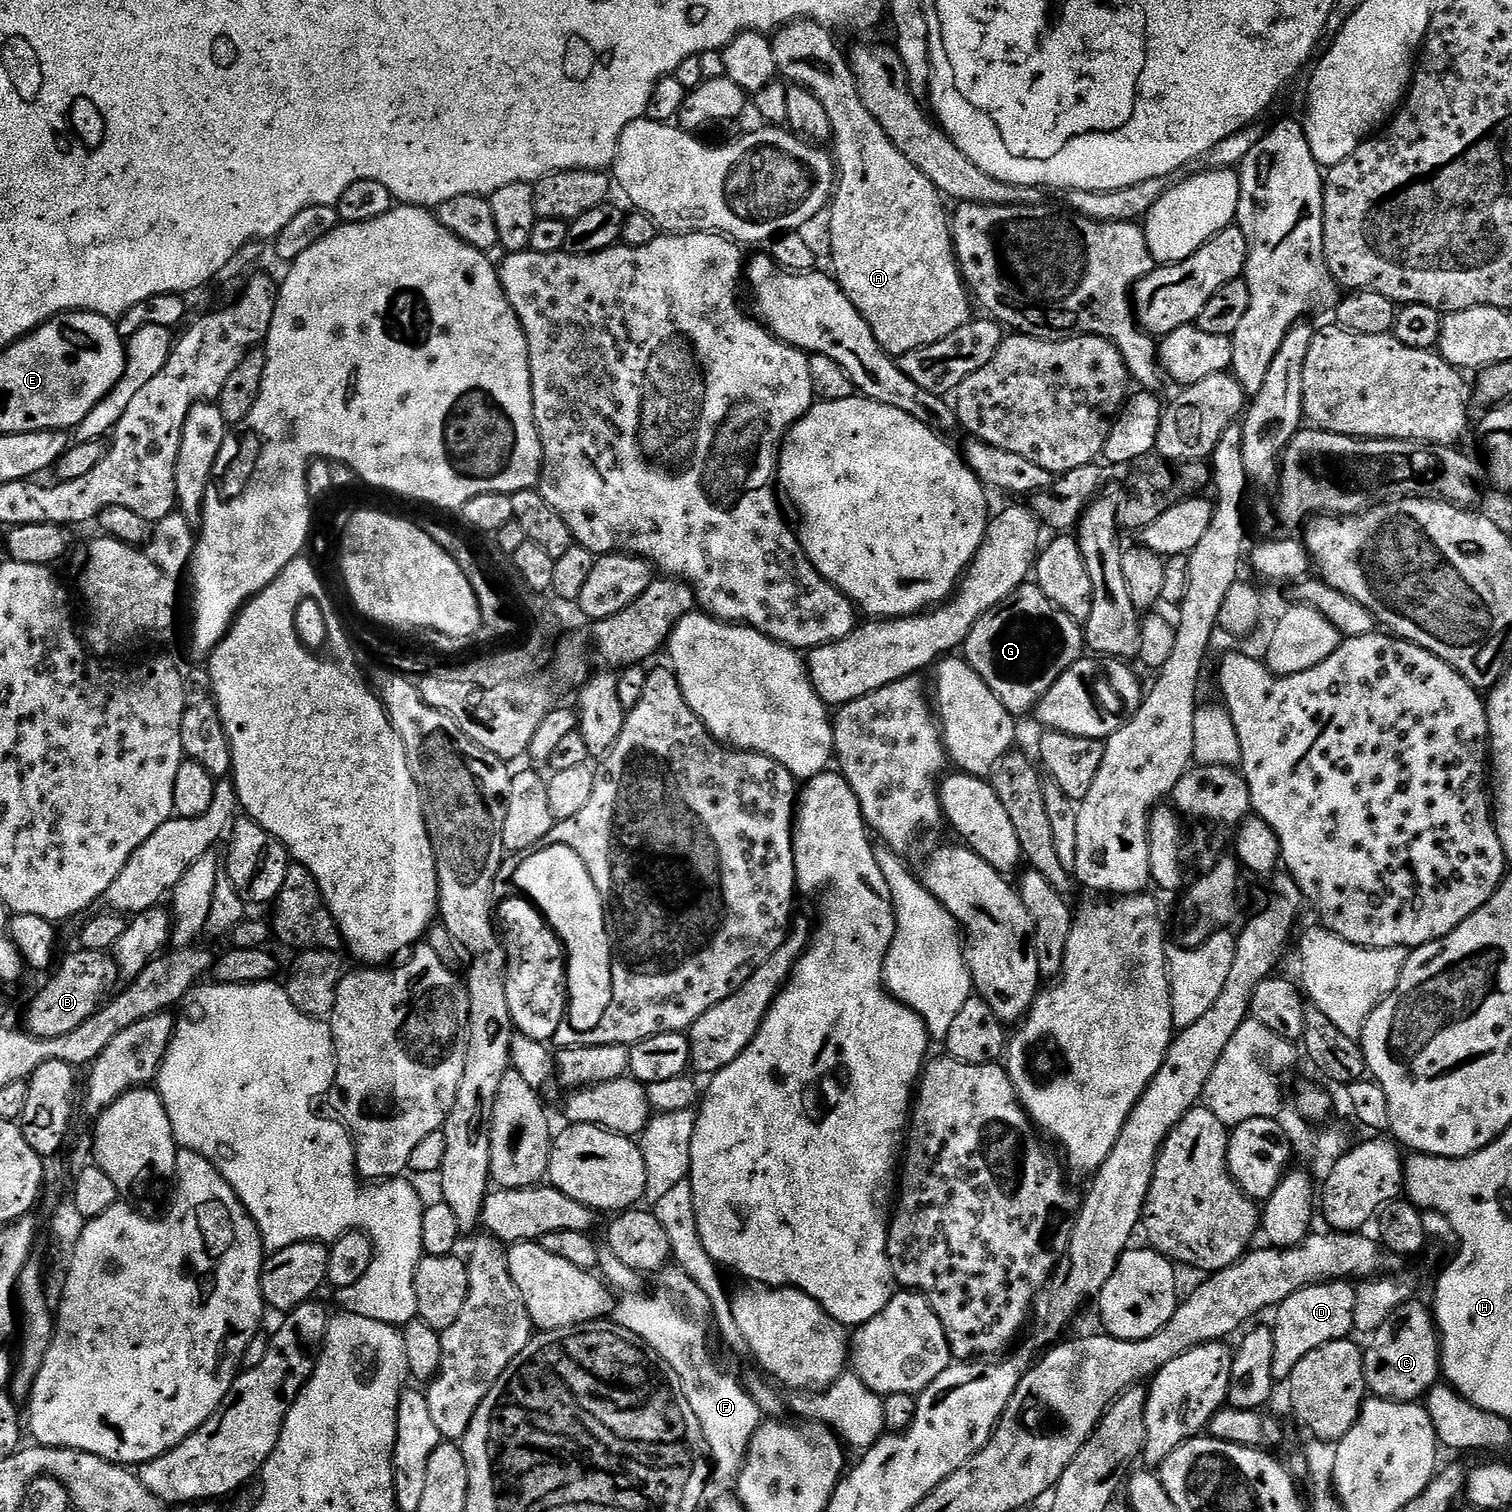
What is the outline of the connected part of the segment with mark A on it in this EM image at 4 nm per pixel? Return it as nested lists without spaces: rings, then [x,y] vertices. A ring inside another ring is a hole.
[[[795,20],[792,24],[785,24],[783,28],[779,29],[771,37],[774,62],[776,63],[777,73],[781,77],[785,76],[783,79],[789,85],[805,88],[810,94],[814,94],[816,101],[826,110],[828,121],[832,127],[830,144],[831,147],[836,147],[834,164],[838,169],[838,183],[835,185],[830,201],[832,221],[828,224],[828,236],[832,239],[833,269],[831,268],[831,271],[834,273],[836,283],[840,285],[840,289],[846,294],[846,298],[850,298],[850,302],[854,302],[858,314],[862,314],[862,318],[866,318],[866,322],[870,326],[876,341],[884,347],[885,352],[889,356],[899,358],[905,356],[910,350],[918,350],[922,346],[930,346],[934,342],[942,342],[942,338],[954,334],[954,330],[958,330],[963,324],[967,324],[970,319],[970,313],[968,313],[970,293],[965,285],[963,276],[960,275],[960,265],[956,259],[952,242],[950,216],[949,213],[944,213],[945,197],[941,196],[939,190],[932,185],[930,178],[926,178],[926,174],[922,174],[922,170],[918,170],[918,166],[914,166],[914,162],[908,161],[903,156],[902,150],[898,150],[898,146],[894,146],[894,142],[890,142],[890,138],[886,138],[886,130],[882,130],[882,126],[878,126],[878,122],[874,122],[874,114],[870,114],[870,110],[866,110],[866,106],[862,106],[862,98],[858,94],[858,86],[856,85],[852,68],[848,65],[842,48],[840,52],[839,46],[836,45],[836,40],[832,36],[835,35],[829,29],[822,24],[815,24],[812,20]]]

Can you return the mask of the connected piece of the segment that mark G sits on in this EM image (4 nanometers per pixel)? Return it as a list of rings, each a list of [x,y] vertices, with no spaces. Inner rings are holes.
[[[1026,582],[978,618],[962,652],[1008,713],[1023,718],[1035,709],[1061,674],[1085,655],[1086,645],[1083,627],[1052,604],[1035,583]]]

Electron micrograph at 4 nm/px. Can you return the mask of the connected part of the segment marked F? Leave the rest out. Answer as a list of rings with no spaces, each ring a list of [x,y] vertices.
[[[673,1270],[673,1272],[665,1271],[664,1284],[668,1288],[660,1288],[657,1290],[653,1296],[644,1296],[645,1294],[624,1294],[619,1297],[620,1301],[616,1304],[616,1316],[614,1315],[615,1323],[621,1324],[626,1330],[630,1330],[630,1334],[638,1334],[638,1338],[642,1338],[642,1342],[646,1342],[650,1347],[656,1351],[657,1356],[660,1357],[661,1361],[670,1369],[674,1374],[678,1374],[678,1378],[682,1382],[684,1393],[686,1394],[687,1401],[690,1402],[690,1408],[694,1410],[694,1418],[698,1418],[698,1426],[702,1426],[702,1434],[704,1435],[704,1443],[707,1447],[708,1454],[711,1460],[711,1463],[714,1467],[711,1469],[710,1476],[713,1481],[716,1480],[720,1484],[731,1485],[733,1481],[739,1477],[739,1474],[742,1469],[744,1469],[745,1463],[748,1458],[748,1441],[752,1439],[752,1436],[755,1434],[762,1423],[762,1413],[760,1407],[754,1402],[754,1398],[751,1394],[748,1393],[747,1387],[742,1383],[742,1380],[739,1380],[732,1372],[727,1372],[726,1369],[720,1365],[720,1360],[718,1357],[712,1353],[712,1340],[708,1337],[708,1328],[710,1330],[709,1321],[706,1319],[704,1321],[704,1316],[702,1313],[696,1309],[696,1300],[698,1301],[698,1293],[695,1285],[689,1282],[679,1271]]]

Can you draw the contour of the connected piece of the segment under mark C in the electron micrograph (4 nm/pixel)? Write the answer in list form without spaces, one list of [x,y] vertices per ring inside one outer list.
[[[1405,1302],[1398,1306],[1368,1337],[1363,1345],[1364,1387],[1373,1397],[1403,1404],[1419,1401],[1441,1379],[1438,1333],[1429,1309]]]

